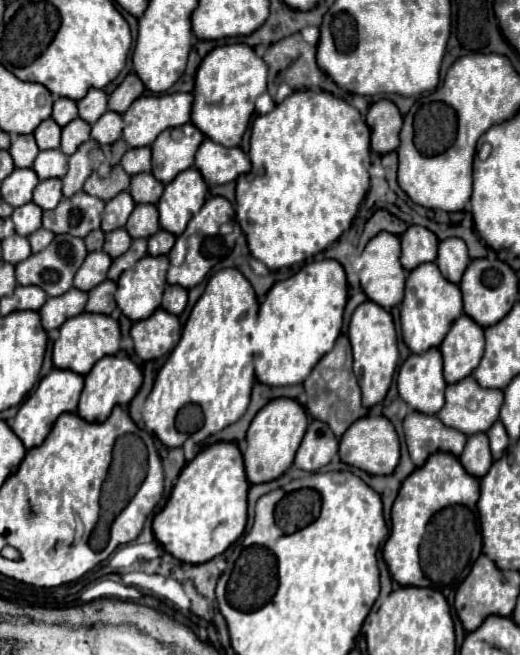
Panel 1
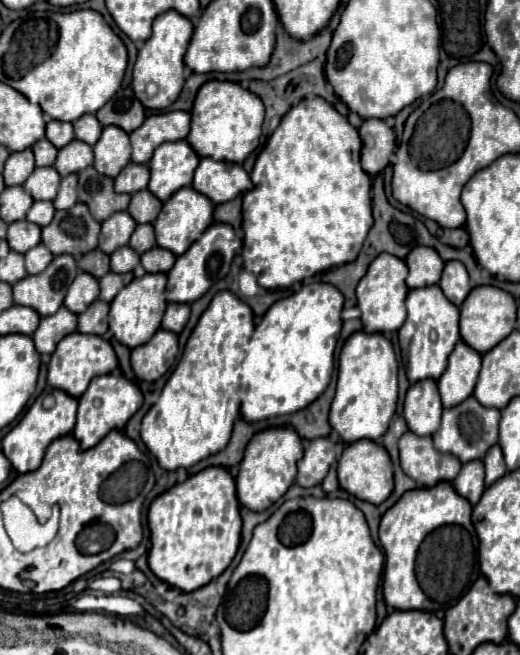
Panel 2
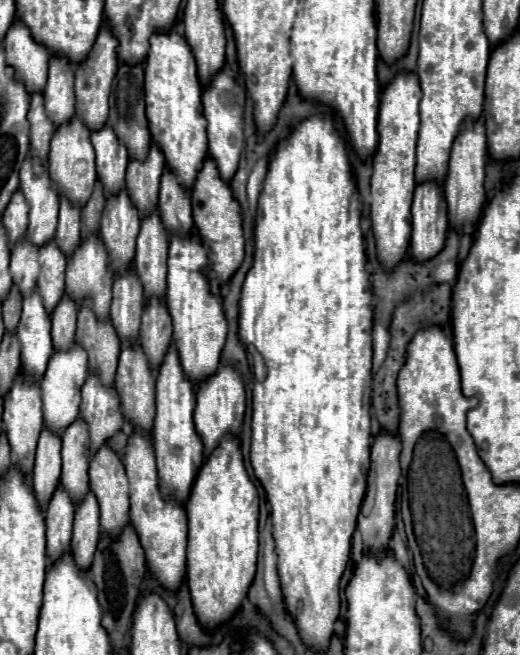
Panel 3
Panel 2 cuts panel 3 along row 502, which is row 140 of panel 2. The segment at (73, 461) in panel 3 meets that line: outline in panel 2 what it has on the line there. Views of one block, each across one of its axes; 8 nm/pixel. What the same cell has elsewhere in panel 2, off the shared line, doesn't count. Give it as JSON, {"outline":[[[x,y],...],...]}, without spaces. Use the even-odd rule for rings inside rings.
{"outline":[[[72,140],[68,146],[58,150],[54,168],[64,178],[68,174],[76,174],[76,172],[92,166],[92,162],[94,162],[92,146],[88,146],[86,142],[80,142],[80,140]]]}

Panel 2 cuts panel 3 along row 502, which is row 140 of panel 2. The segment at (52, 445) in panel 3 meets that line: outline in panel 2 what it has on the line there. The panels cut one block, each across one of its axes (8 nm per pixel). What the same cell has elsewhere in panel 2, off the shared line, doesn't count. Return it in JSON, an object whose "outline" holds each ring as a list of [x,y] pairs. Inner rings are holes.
{"outline":[[[46,138],[38,140],[32,146],[32,152],[36,156],[36,166],[52,166],[54,160],[56,160],[56,154],[58,154],[58,150]]]}

